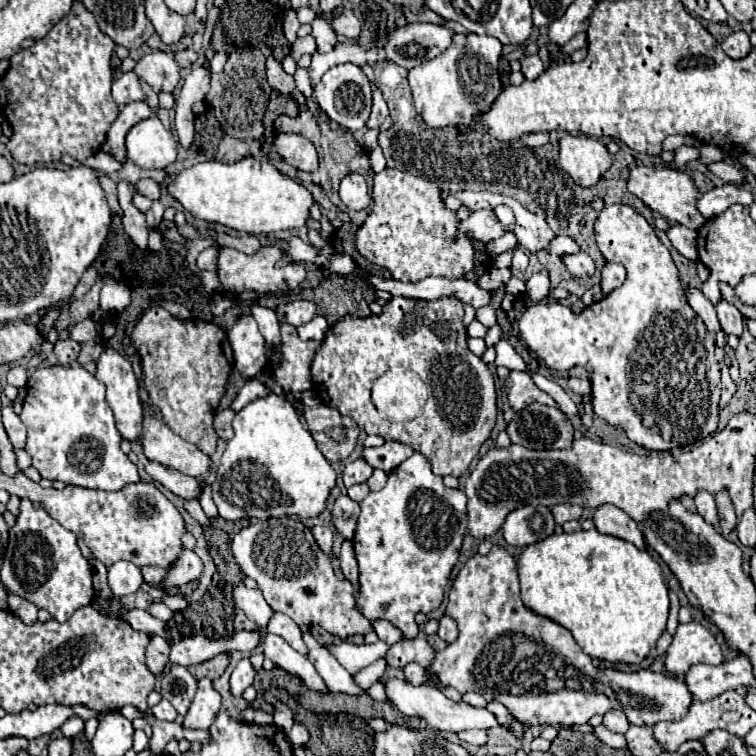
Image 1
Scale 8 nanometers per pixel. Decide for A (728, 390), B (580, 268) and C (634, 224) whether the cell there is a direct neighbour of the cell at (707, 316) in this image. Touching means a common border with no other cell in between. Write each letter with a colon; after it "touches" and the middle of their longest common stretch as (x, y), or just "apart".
A: apart
B: apart
C: touches (688, 303)

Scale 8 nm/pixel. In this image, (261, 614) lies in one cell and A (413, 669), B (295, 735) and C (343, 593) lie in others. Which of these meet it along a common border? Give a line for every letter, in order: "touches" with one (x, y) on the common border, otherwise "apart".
A: apart
B: apart
C: touches (266, 600)

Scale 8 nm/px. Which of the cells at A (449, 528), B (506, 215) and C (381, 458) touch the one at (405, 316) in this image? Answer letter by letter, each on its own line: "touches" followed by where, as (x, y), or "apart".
A: touches (429, 462)
B: apart
C: touches (401, 443)

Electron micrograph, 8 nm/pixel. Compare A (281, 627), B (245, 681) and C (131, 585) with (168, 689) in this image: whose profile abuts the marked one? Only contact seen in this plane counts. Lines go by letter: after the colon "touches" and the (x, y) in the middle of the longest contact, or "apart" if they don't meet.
A: apart
B: apart
C: apart

